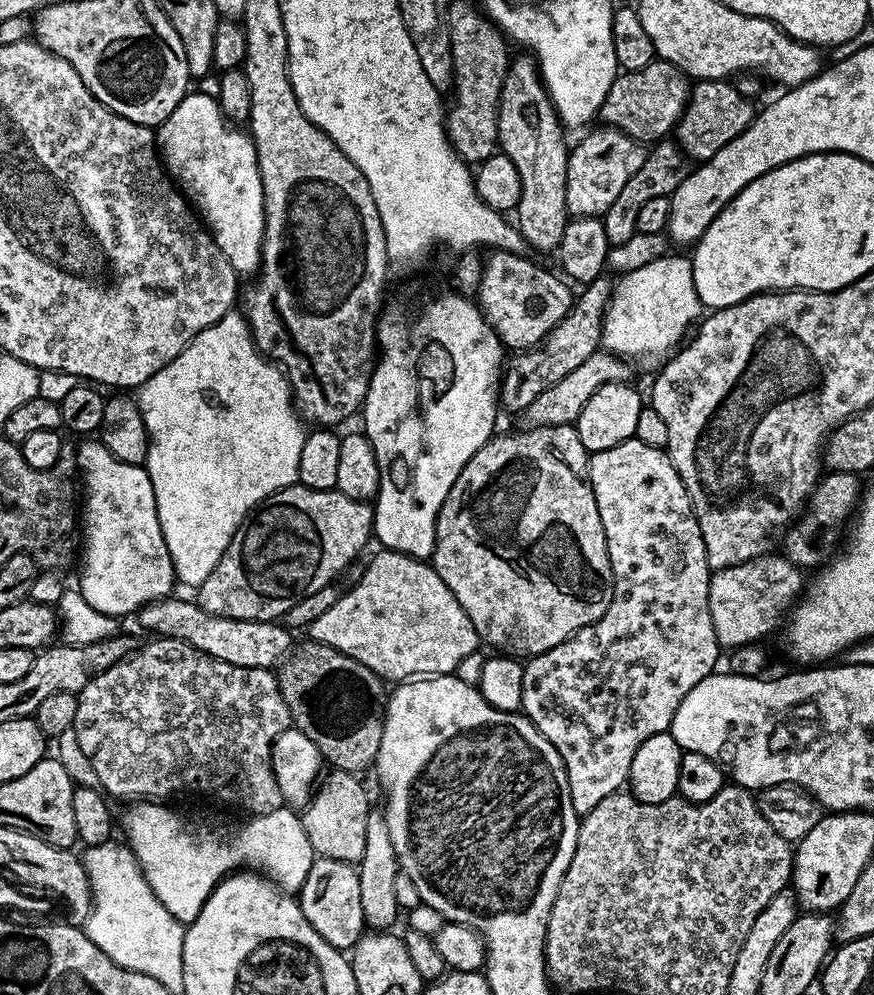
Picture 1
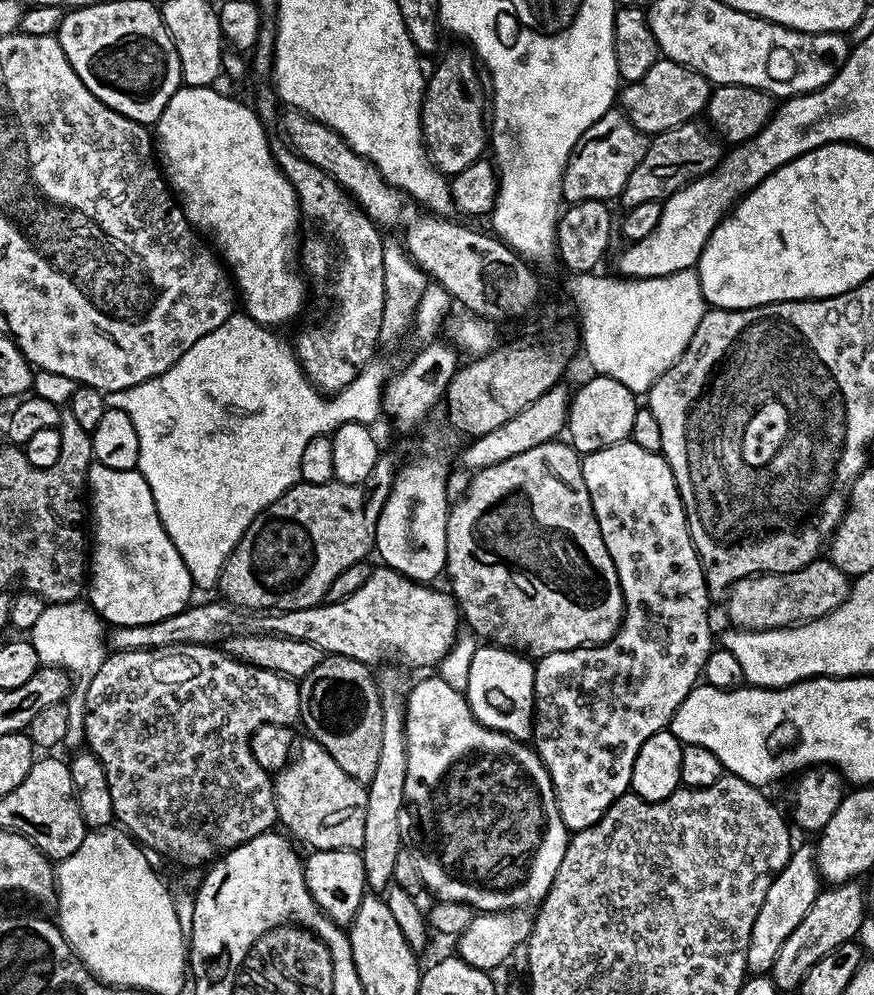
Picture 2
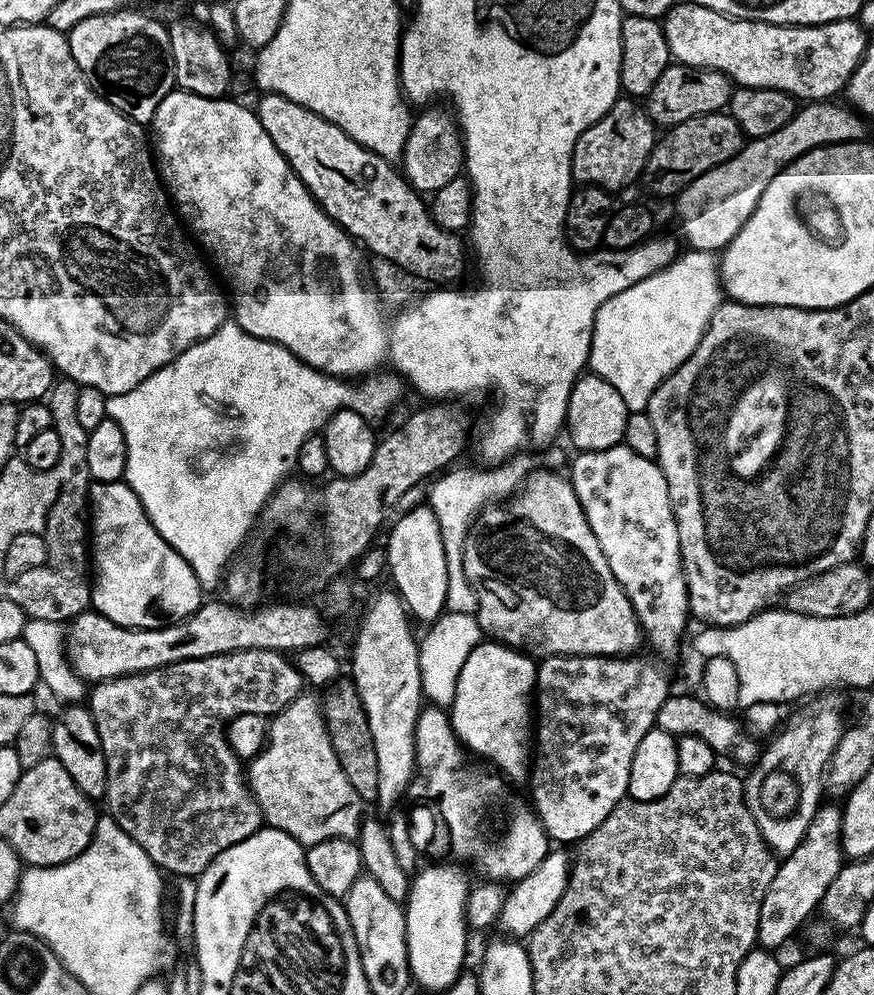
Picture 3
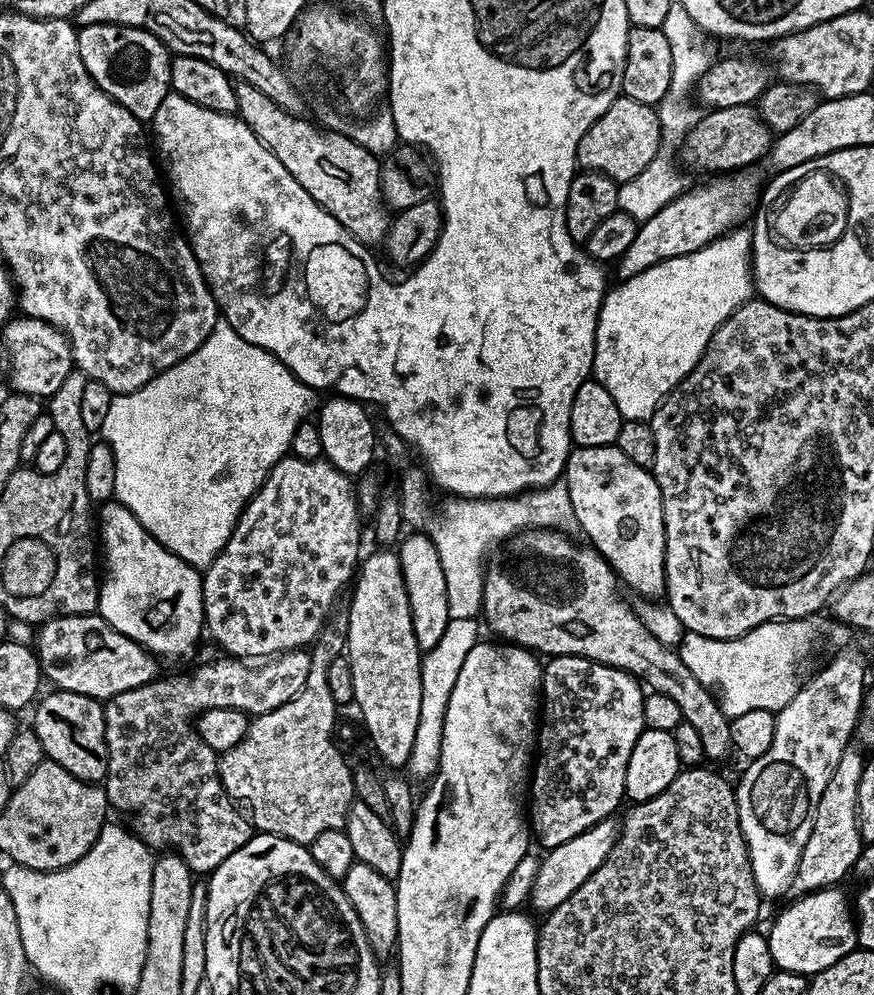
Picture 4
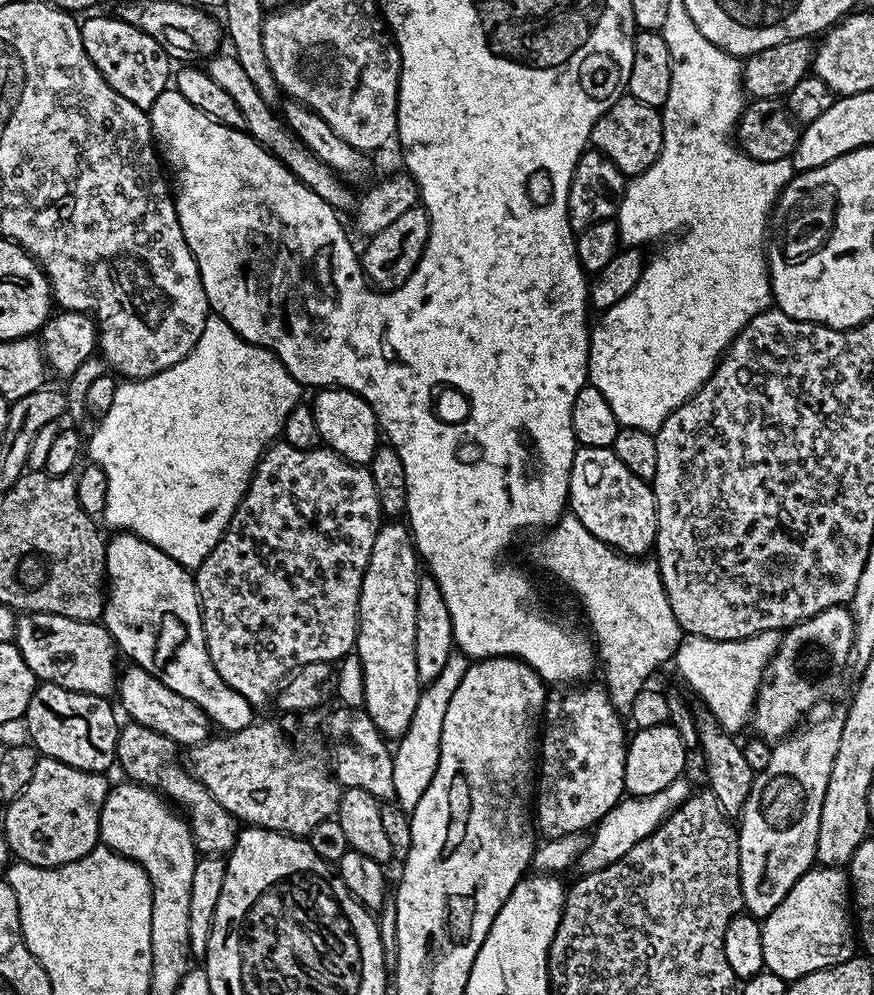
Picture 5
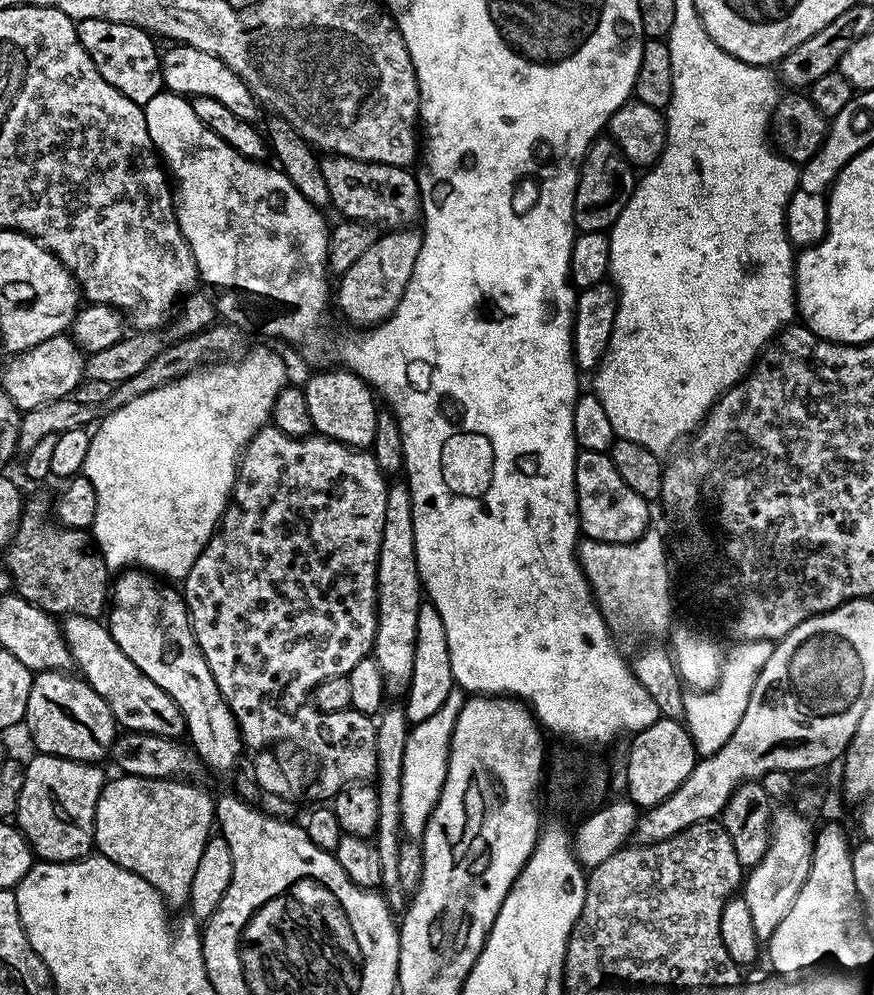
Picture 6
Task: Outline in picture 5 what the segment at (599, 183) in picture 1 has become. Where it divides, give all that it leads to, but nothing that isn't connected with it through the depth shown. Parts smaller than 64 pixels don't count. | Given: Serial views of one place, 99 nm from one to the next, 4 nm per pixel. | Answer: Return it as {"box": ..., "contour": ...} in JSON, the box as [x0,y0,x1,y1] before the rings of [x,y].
{"box":[590,98,664,178],"contour":[[[621,98],[618,102],[614,102],[614,106],[610,106],[610,110],[606,110],[606,114],[602,114],[602,118],[596,120],[596,124],[592,128],[590,144],[595,151],[601,152],[606,158],[610,158],[610,162],[614,162],[614,166],[618,166],[618,170],[622,170],[625,177],[631,178],[642,174],[656,161],[662,150],[663,137],[664,117],[657,109],[631,98]]]}

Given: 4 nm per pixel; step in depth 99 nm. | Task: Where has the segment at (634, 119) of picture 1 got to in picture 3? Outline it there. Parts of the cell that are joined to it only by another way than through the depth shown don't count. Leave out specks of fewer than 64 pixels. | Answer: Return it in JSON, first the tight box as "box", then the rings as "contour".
{"box":[646,62,733,130],"contour":[[[672,62],[666,70],[662,70],[662,78],[654,82],[654,88],[646,97],[648,117],[652,119],[653,124],[667,130],[673,124],[686,122],[686,118],[725,111],[728,103],[732,101],[733,91],[732,81],[716,69],[691,68]]]}

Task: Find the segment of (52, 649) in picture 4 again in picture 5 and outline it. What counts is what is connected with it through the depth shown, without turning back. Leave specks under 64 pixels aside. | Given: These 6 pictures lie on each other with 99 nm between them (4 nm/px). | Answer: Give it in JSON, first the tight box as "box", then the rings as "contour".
{"box":[14,612,118,698],"contour":[[[26,612],[16,621],[14,643],[26,666],[30,666],[30,670],[36,675],[37,681],[105,698],[117,691],[118,649],[116,641],[103,623],[71,620],[62,614]]]}

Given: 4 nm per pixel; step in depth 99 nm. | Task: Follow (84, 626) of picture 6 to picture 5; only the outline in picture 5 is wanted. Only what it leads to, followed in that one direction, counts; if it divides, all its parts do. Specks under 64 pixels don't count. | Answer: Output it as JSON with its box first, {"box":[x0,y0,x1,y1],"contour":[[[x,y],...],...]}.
{"box":[118,666,214,746],"contour":[[[128,666],[128,669],[123,669],[122,675],[119,677],[118,680],[118,697],[120,696],[120,704],[119,707],[122,709],[124,707],[124,712],[128,715],[127,719],[131,721],[133,724],[140,724],[143,728],[149,728],[150,730],[154,730],[158,734],[162,734],[166,738],[170,738],[174,741],[178,746],[184,746],[184,744],[188,744],[187,746],[195,746],[198,744],[203,744],[205,740],[209,739],[213,735],[214,728],[213,725],[210,723],[208,716],[197,704],[194,702],[190,702],[190,698],[182,698],[182,694],[174,694],[174,690],[170,690],[170,686],[166,686],[164,683],[161,682],[158,678],[154,678],[154,674],[150,674],[145,670],[145,668],[137,668],[135,666]]]}

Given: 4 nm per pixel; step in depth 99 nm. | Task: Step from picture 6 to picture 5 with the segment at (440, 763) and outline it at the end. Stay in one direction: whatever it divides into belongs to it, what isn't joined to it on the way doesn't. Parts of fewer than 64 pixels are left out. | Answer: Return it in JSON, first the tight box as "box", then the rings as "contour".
{"box":[392,654,469,814],"contour":[[[454,654],[442,666],[442,674],[434,678],[421,691],[420,701],[414,710],[414,718],[410,718],[410,726],[406,734],[399,737],[395,745],[392,761],[394,762],[395,803],[410,814],[418,806],[422,794],[426,794],[426,786],[434,778],[438,770],[440,757],[440,743],[442,742],[442,718],[446,718],[446,706],[450,706],[450,698],[454,698],[454,690],[458,690],[458,682],[462,682],[464,671],[468,669],[469,657],[463,654]]]}

